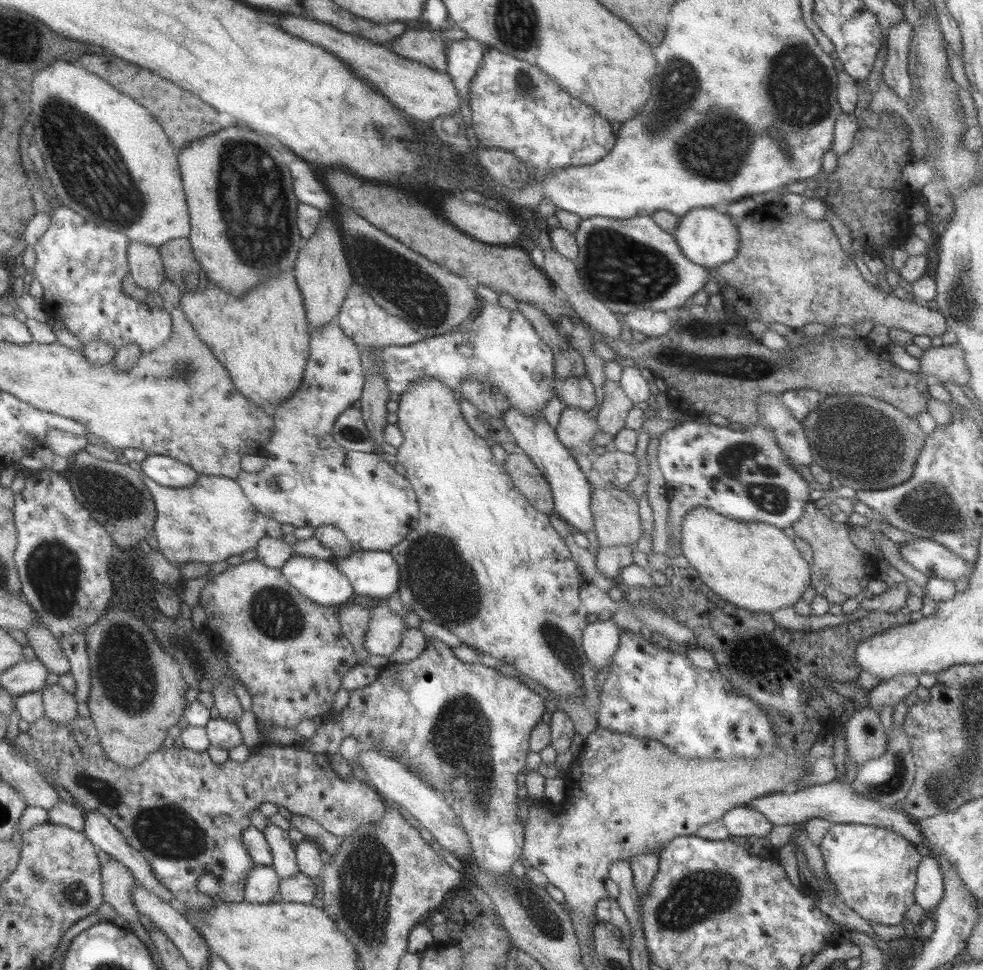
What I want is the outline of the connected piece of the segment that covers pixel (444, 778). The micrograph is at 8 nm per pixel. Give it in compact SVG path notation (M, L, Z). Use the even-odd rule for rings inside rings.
M427 637L426 648L418 655L418 658L403 663L390 662L386 667L381 668L379 671L378 679L364 688L357 688L349 692L349 703L344 707L337 716L328 723L319 722L318 730L312 738L308 738L302 742L308 752L326 753L329 756L335 755L339 752L341 741L350 736L358 738L364 744L364 749L368 750L372 746L380 743L385 752L390 752L392 756L396 756L400 762L408 765L416 765L429 780L428 784L438 791L446 800L447 803L458 813L461 820L461 825L468 833L470 844L473 848L473 859L482 868L485 868L490 875L506 875L511 872L511 867L516 860L521 857L524 843L525 843L525 828L521 820L517 818L517 802L519 787L516 776L522 773L526 766L526 756L530 752L529 738L531 737L532 729L535 724L541 721L541 716L546 710L544 698L531 690L520 682L518 678L511 678L506 674L501 673L495 667L486 666L481 663L466 663L462 662L455 654L454 647L446 644L443 640L434 637Z

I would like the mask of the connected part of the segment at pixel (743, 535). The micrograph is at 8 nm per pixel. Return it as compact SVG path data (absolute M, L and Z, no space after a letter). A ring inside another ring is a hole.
M708 507L691 508L681 524L682 552L700 575L700 578L720 598L752 610L770 612L793 606L802 598L811 581L811 564L798 551L794 542L784 534L783 529L768 523L751 523L731 519Z

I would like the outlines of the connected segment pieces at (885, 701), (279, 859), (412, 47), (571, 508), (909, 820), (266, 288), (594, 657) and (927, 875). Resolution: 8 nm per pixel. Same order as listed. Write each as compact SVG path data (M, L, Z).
M902 674L896 679L881 682L870 691L869 706L880 713L883 706L898 705L918 686L920 686L919 676L914 674Z
M268 823L264 829L271 853L273 854L272 867L281 880L294 877L299 872L297 852L288 837L288 831Z
M410 25L404 32L388 42L387 47L394 53L397 53L403 58L417 61L418 63L428 66L437 72L447 73L448 71L448 50L445 44L448 41L464 40L467 37L467 32L461 28L454 27L446 31L431 31L431 30L412 30Z
M510 406L502 412L503 423L516 441L517 449L529 456L530 461L542 472L550 484L554 499L554 512L558 513L560 518L564 519L574 531L584 534L593 532L594 517L591 511L591 496L594 489L570 450L560 443L554 428L545 418L522 416L522 412Z
M838 780L826 784L815 784L799 790L785 793L784 791L770 793L748 802L750 807L759 810L773 825L804 823L809 818L818 816L833 823L864 823L865 825L880 826L901 834L912 844L920 844L926 840L918 822L900 808L888 808L864 795L859 795L850 783Z
M293 270L242 296L232 296L213 285L202 292L184 292L179 307L248 401L271 413L299 389L310 352L311 329Z
M612 618L607 621L597 620L586 625L582 635L582 648L590 664L597 670L606 668L613 661L613 654L618 648L620 631Z
M923 856L917 870L916 905L934 912L944 898L944 877L935 856Z

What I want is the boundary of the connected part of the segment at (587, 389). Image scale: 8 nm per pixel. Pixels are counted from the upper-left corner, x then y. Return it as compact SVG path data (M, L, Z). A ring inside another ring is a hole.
M554 374L553 388L555 388L556 397L566 406L576 406L588 412L597 404L594 385L588 376L568 376L568 378L561 379Z

